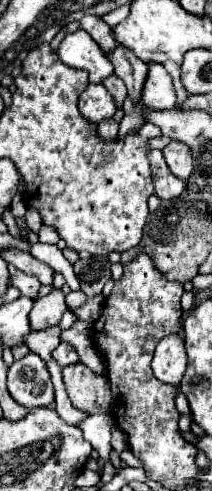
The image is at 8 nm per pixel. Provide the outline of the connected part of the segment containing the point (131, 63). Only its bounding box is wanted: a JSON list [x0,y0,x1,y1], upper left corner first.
[109,46,147,102]

